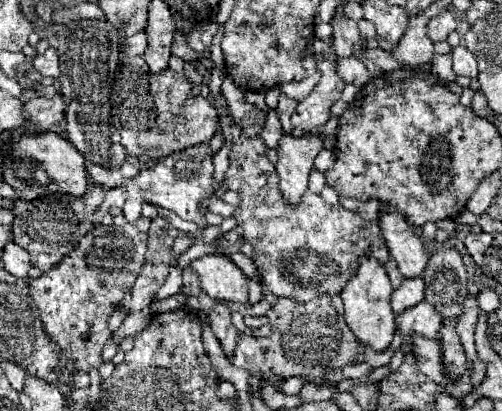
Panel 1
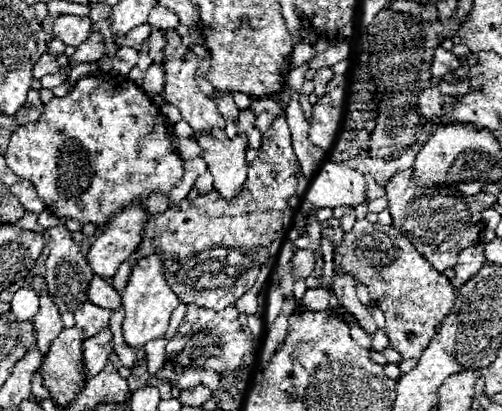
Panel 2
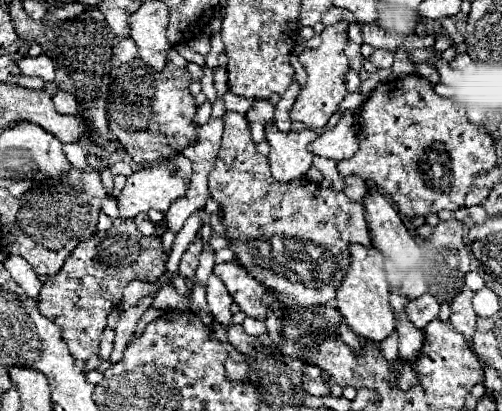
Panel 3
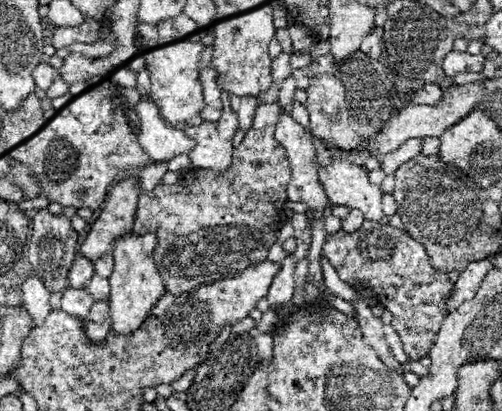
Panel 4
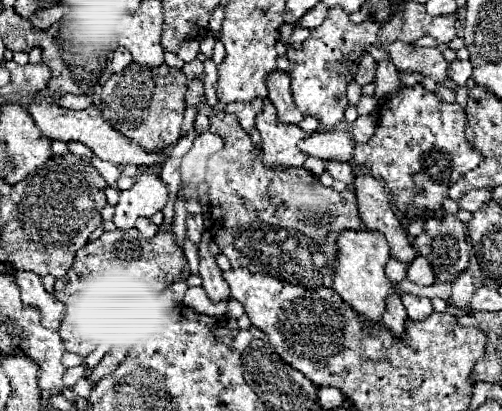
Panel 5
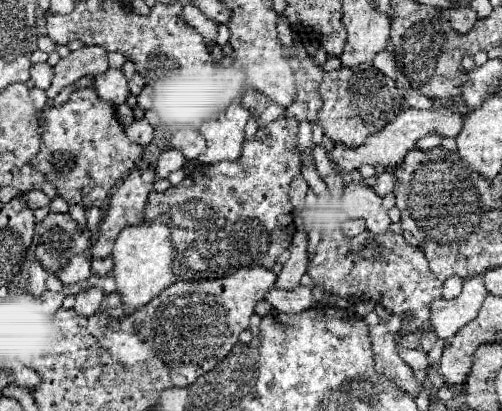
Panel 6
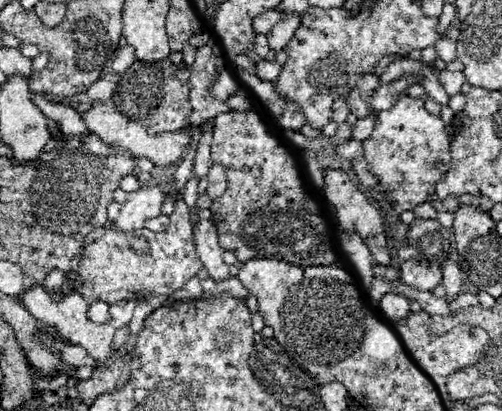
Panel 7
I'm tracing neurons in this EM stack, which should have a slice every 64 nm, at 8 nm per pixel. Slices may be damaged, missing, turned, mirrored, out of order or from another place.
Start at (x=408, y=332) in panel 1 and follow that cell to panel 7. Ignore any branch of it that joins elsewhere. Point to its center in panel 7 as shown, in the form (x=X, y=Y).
(x=398, y=307)

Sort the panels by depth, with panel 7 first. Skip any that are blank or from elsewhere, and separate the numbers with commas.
7, 6, 5, 4, 3, 2, 1

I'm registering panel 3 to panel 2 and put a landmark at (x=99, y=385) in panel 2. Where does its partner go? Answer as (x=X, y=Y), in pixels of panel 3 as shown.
(x=415, y=382)

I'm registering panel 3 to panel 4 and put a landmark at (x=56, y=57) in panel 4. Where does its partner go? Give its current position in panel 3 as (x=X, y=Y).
(x=451, y=49)

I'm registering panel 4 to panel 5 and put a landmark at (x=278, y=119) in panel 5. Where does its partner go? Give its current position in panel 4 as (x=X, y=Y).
(x=219, y=114)

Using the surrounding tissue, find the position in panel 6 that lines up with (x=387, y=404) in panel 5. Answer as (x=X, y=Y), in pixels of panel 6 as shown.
(x=114, y=404)

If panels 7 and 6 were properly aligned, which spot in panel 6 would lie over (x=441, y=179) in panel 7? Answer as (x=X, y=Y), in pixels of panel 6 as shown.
(x=52, y=173)

